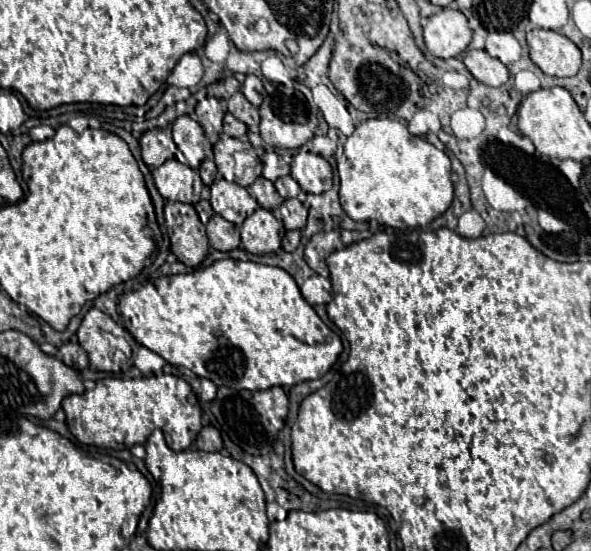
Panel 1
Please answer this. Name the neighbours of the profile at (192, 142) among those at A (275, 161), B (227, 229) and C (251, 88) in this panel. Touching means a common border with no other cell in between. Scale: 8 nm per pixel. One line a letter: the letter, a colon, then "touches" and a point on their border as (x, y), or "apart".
A: apart
B: apart
C: apart

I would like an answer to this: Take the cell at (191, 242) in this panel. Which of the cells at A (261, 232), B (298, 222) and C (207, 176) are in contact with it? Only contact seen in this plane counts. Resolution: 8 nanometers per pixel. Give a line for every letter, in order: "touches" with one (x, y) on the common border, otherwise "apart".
A: apart
B: apart
C: apart

